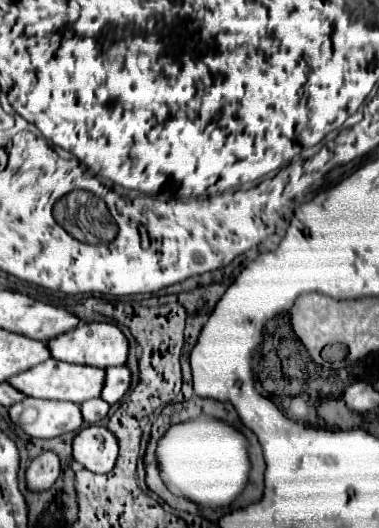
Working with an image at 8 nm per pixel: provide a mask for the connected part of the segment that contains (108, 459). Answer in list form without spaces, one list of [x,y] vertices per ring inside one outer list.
[[[88,425],[72,443],[72,459],[92,473],[110,473],[118,457],[118,441],[106,427]]]

